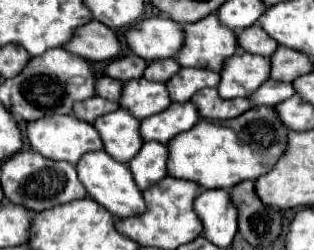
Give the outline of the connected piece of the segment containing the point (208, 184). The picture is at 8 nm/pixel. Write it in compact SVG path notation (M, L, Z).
M251 107L229 121L199 121L193 129L169 141L169 175L189 179L203 189L233 189L241 181L255 181L273 169L287 151L289 129L279 119L275 107Z

